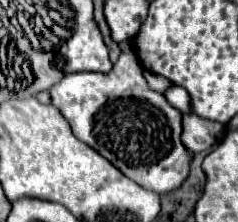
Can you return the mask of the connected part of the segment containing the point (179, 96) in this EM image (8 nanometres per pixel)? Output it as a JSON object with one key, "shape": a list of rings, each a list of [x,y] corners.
{"shape":[[[177,85],[169,87],[169,89],[165,91],[165,99],[167,99],[175,109],[179,109],[181,113],[193,113],[193,109],[189,109],[189,93],[187,93],[183,87],[177,87]]]}

